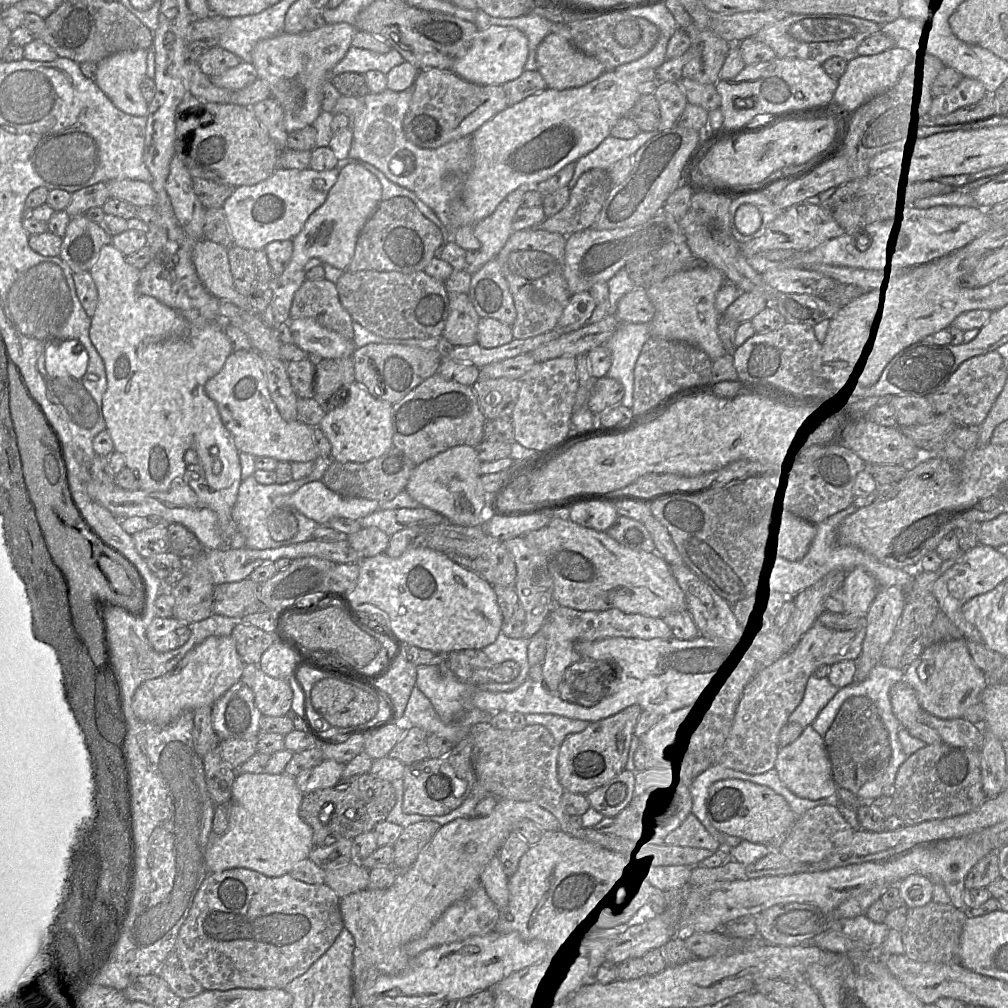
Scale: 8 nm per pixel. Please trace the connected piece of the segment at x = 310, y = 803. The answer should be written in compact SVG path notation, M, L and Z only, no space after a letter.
M365 773L342 777L333 787L303 794L299 815L312 829L313 846L325 846L339 839L353 840L372 831L377 823L386 820L395 803L396 794L391 782Z

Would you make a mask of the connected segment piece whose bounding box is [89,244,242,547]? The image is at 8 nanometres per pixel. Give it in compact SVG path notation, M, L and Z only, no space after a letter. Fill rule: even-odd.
M112 244L104 245L89 270L98 291L89 336L106 370L107 389L102 400L106 430L114 450L124 456L126 466L137 476L140 488L166 491L182 479L216 513L224 547L238 532L232 509L242 482L240 452L222 422L216 403L207 395L205 384L221 371L234 351L232 344L222 326L203 319L197 310L182 315L154 297L141 294L138 290L141 270L129 264L125 257Z

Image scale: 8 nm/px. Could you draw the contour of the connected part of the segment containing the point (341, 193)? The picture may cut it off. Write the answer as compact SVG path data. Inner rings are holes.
M360 164L345 165L330 189L324 204L306 220L293 240L293 254L282 274L270 281L271 289L286 286L293 276L303 270L312 258L319 258L342 271L347 270L355 251L359 233L382 201L382 186L378 178Z

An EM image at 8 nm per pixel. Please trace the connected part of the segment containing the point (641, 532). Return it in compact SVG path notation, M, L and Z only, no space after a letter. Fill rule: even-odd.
M618 516L605 533L628 548L656 552L647 528L641 522L627 516Z

